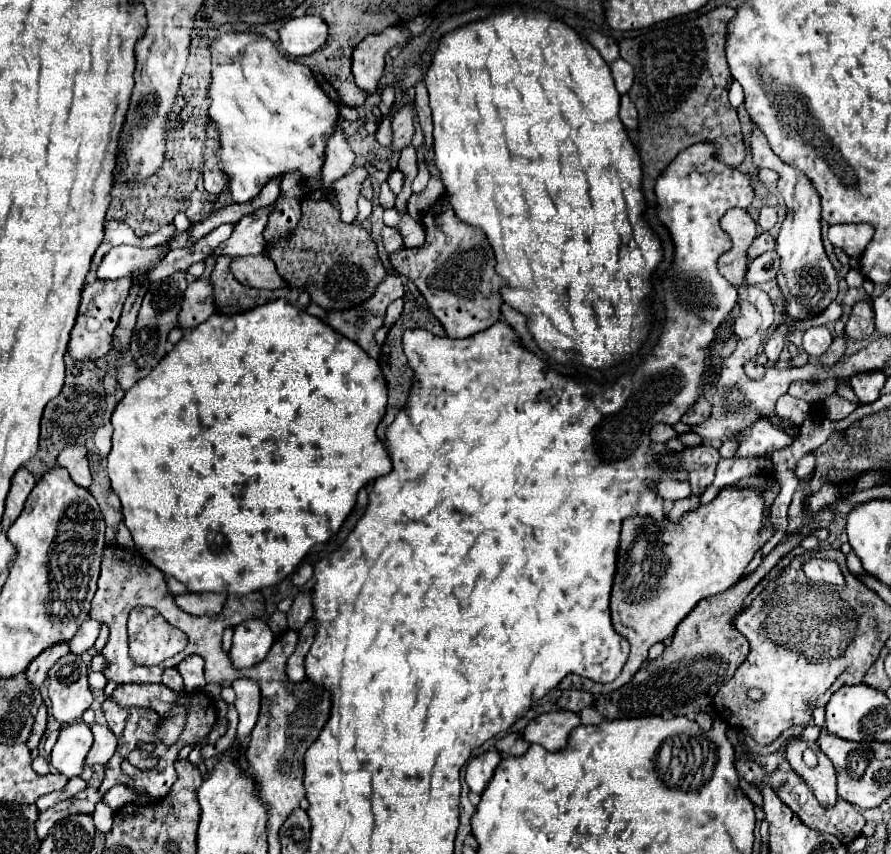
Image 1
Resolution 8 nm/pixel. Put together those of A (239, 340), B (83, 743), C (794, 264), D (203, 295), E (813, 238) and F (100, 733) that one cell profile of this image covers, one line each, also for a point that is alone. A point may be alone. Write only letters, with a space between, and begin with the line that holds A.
A
B
C E
D
F

